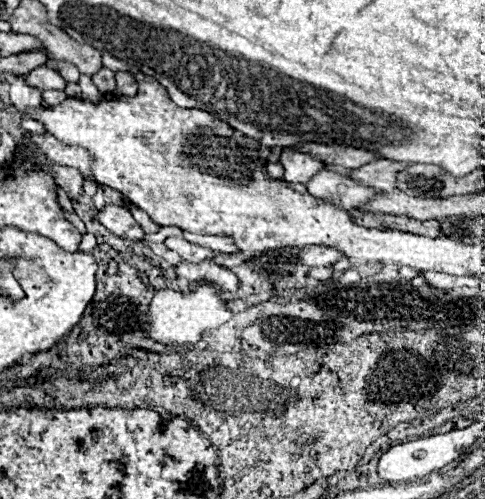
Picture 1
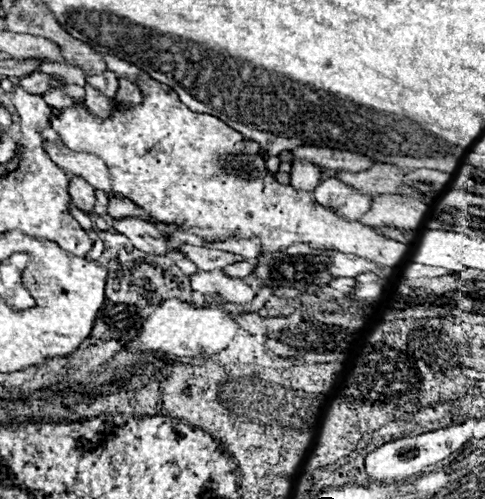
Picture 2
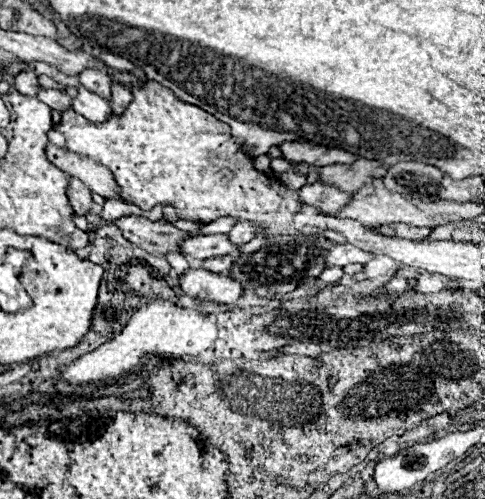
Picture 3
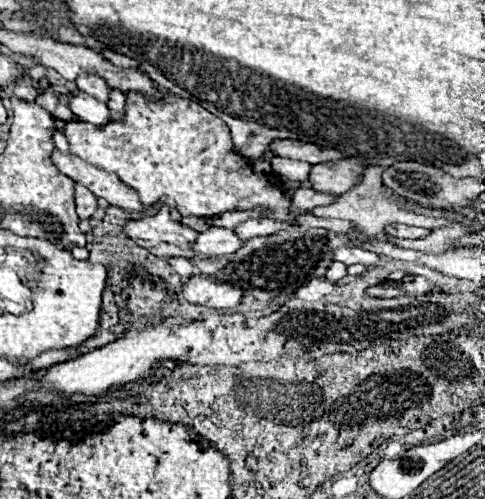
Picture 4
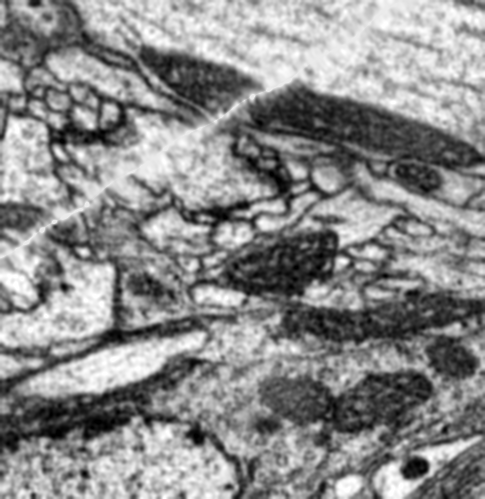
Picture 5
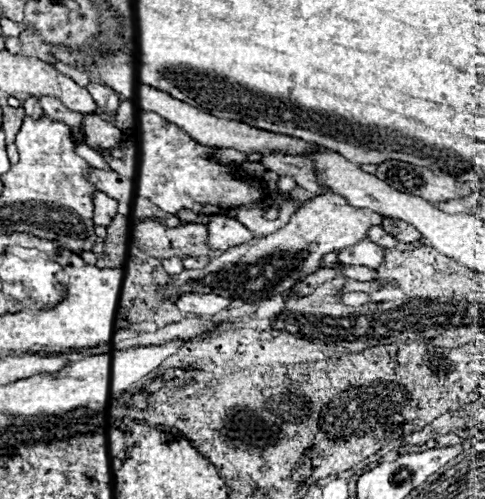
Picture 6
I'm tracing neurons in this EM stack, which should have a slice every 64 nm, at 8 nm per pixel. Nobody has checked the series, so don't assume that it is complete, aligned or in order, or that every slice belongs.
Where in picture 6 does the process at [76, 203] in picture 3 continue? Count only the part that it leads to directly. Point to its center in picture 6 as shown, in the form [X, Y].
[105, 209]

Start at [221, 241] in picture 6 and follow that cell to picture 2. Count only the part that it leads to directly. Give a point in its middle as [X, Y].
[208, 260]

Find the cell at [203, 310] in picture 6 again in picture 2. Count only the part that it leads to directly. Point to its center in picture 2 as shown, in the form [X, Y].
[212, 285]

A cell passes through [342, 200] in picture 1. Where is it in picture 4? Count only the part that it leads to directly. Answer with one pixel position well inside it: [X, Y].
[306, 199]

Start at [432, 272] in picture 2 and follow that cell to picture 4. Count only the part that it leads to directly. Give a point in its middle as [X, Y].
[419, 286]

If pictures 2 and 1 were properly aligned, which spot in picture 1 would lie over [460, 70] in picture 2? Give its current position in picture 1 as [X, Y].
[446, 63]

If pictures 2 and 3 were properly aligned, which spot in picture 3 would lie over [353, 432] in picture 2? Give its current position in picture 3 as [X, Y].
[367, 439]

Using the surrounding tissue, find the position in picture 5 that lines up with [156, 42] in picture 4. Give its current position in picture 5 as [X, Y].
[151, 46]

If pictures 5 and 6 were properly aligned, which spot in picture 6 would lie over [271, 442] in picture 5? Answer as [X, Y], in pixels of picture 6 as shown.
[257, 446]

